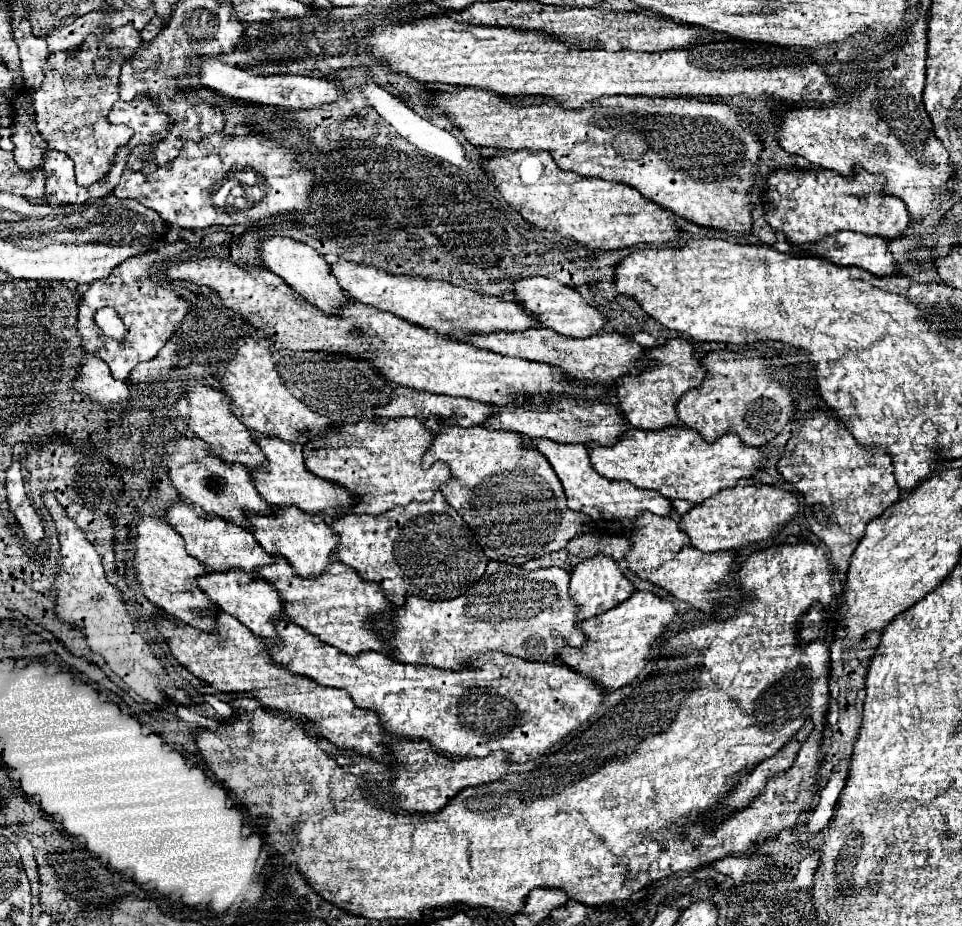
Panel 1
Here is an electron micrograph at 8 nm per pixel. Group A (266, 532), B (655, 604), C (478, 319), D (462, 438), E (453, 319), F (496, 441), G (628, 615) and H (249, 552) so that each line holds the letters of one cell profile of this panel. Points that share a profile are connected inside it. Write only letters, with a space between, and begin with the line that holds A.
A
B G
C E
D F
H

